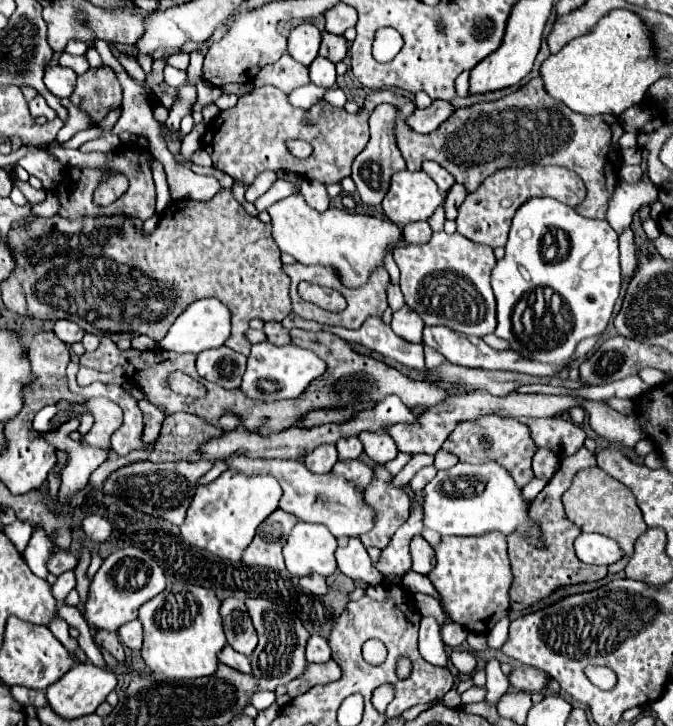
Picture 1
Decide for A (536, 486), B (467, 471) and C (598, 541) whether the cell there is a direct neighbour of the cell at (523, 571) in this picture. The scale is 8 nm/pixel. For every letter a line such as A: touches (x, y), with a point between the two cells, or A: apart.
A: touches (539, 491)
B: touches (540, 531)
C: touches (583, 561)

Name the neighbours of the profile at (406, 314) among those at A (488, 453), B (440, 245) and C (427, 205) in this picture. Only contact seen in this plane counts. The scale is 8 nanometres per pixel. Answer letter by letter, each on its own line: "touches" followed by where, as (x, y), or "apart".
A: apart
B: touches (416, 311)
C: apart

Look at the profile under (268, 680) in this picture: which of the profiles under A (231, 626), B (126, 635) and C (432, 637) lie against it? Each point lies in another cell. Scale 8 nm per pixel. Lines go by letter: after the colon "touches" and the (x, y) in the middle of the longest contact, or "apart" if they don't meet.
A: touches (252, 625)
B: apart
C: apart

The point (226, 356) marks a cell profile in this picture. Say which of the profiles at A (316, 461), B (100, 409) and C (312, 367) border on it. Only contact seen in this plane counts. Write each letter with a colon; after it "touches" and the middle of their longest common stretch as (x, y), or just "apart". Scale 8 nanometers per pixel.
A: apart
B: apart
C: touches (243, 373)

